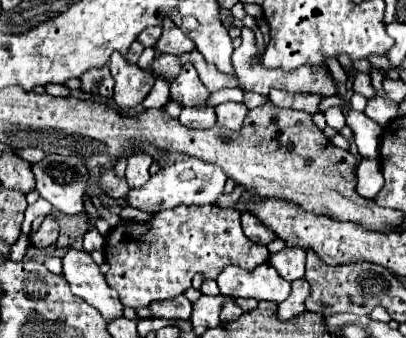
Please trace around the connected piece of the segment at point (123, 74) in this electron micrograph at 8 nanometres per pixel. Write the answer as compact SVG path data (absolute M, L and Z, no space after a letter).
M120 52L112 54L110 72L116 82L112 98L118 104L118 110L122 112L128 112L130 108L138 106L154 86L154 76L138 68L136 64L130 64Z

